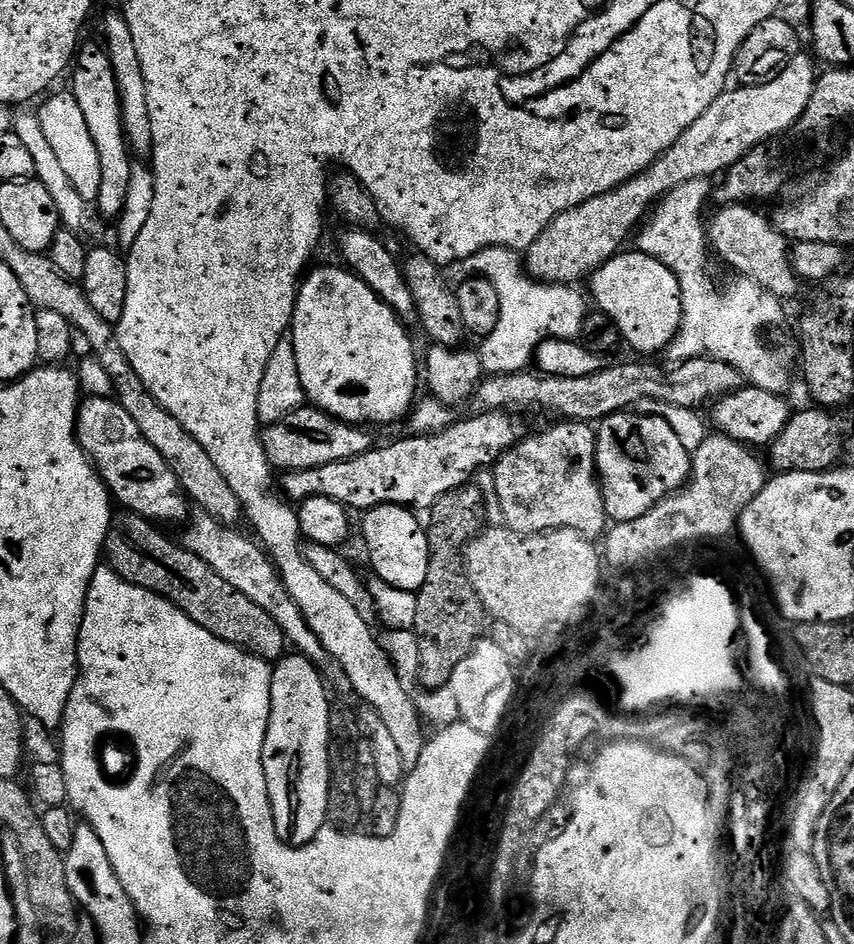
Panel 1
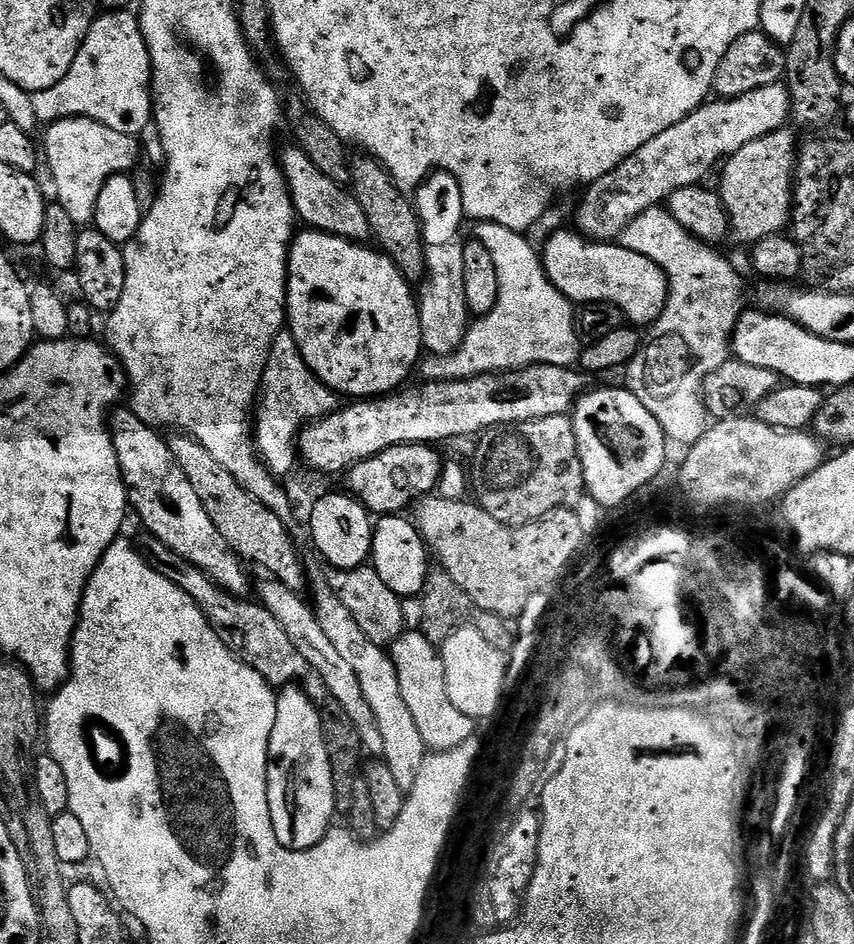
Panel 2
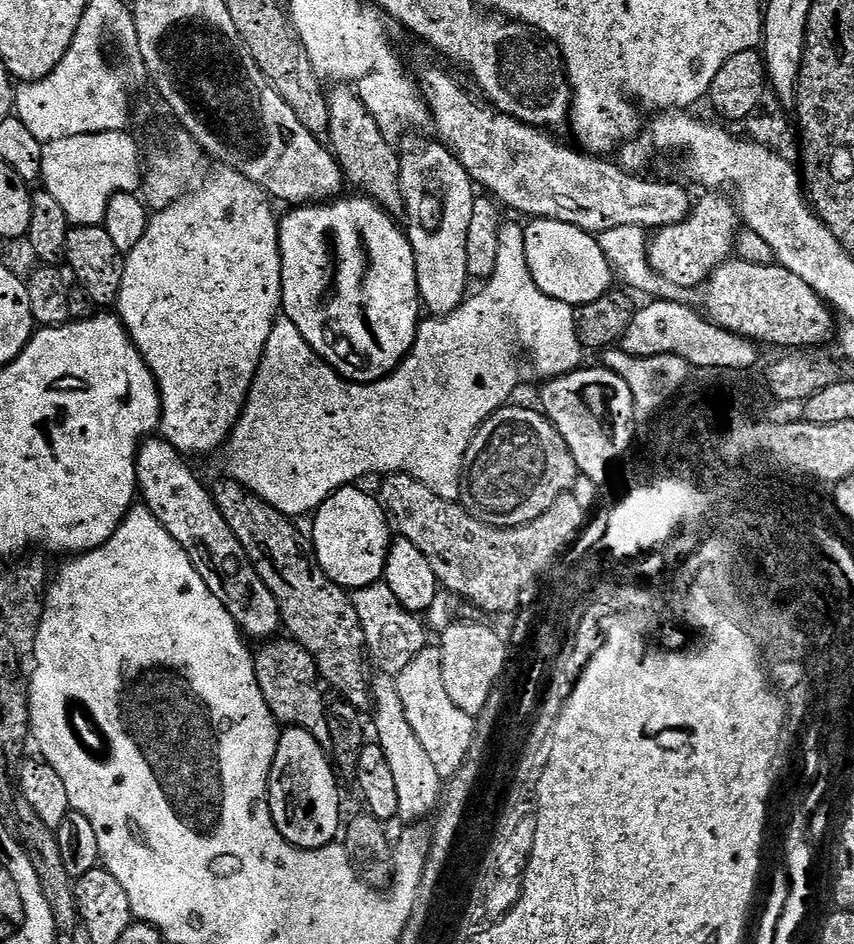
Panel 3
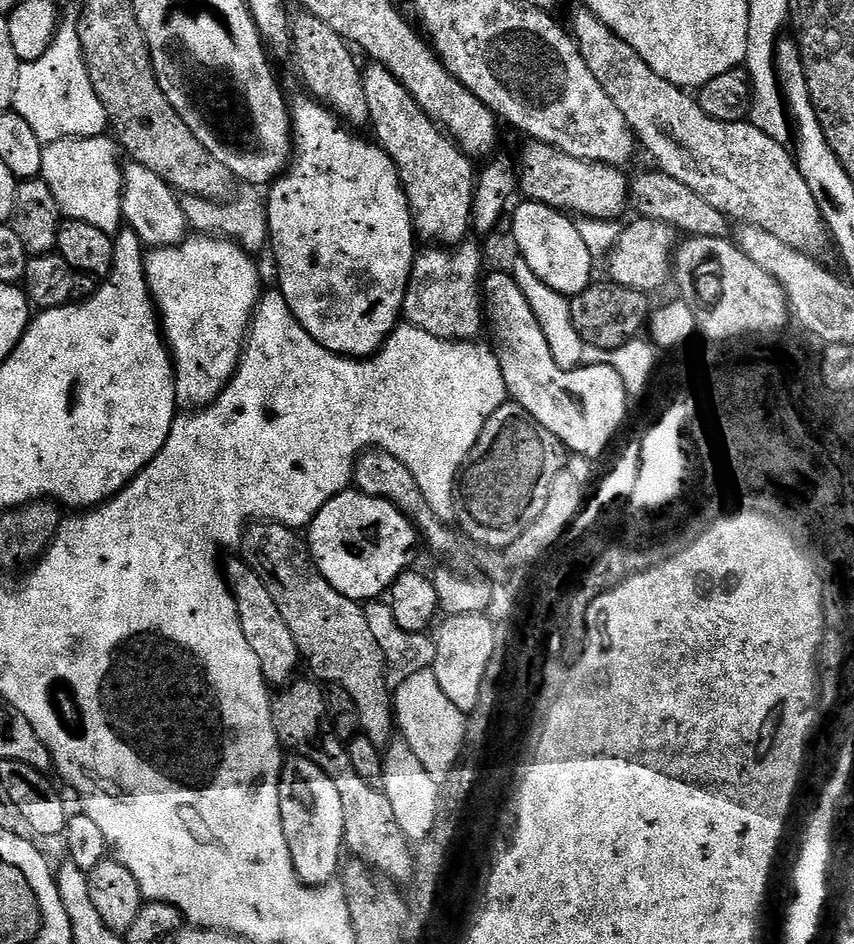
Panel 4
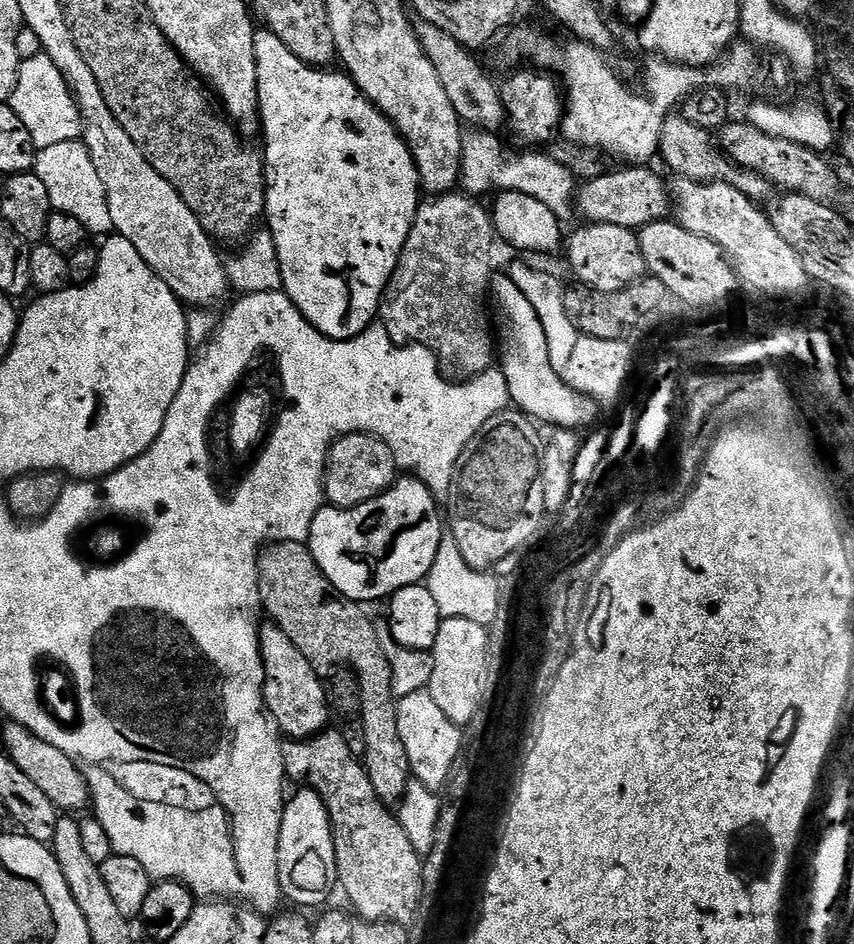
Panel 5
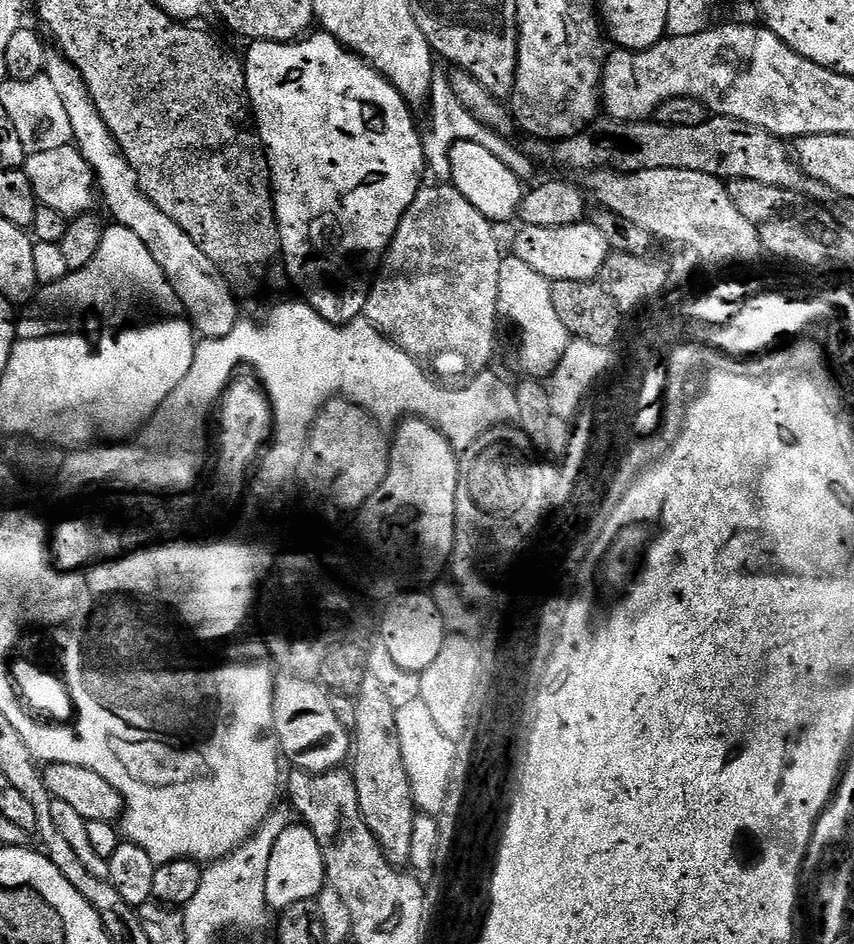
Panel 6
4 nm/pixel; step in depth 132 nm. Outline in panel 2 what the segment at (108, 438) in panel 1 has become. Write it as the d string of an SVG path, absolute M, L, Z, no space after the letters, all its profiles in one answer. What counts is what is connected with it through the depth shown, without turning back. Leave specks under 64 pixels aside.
M128 406L117 407L111 413L110 427L114 454L118 454L118 466L122 470L122 478L128 491L128 502L134 516L144 523L143 531L170 550L174 550L174 554L178 554L186 562L198 566L198 570L205 572L216 585L226 589L231 596L247 597L251 588L253 591L254 584L248 581L248 576L244 573L245 565L240 555L230 546L230 542L226 542L226 538L222 538L222 534L218 534L218 526L210 522L210 514L206 514L194 486L190 486L186 474L182 474L182 466L178 466L178 458L170 454L167 439L153 425L142 422L142 418L138 418L138 414L134 414Z

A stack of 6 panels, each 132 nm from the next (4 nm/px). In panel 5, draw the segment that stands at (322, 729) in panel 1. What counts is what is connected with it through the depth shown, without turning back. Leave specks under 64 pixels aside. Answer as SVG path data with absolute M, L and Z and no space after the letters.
M301 787L287 797L276 853L280 891L287 899L289 896L294 903L312 908L331 898L337 883L334 838L326 806L313 788Z

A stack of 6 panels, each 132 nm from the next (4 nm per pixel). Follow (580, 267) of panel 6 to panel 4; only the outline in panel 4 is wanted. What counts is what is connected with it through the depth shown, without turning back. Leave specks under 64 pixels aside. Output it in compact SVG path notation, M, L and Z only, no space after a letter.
M636 218L628 229L621 231L606 261L611 283L621 284L630 290L655 294L674 276L674 253L678 247L678 233L671 224L657 220Z

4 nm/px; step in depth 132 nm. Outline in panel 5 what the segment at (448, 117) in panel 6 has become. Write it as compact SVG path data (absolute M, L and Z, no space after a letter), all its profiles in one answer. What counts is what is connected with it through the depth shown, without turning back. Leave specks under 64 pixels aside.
M468 130L461 135L460 184L463 191L480 198L483 192L496 188L497 193L526 194L537 202L542 202L542 206L550 206L552 213L561 218L567 218L574 212L578 180L572 171L542 150L524 150L521 156L515 156L500 138L499 135L479 130Z

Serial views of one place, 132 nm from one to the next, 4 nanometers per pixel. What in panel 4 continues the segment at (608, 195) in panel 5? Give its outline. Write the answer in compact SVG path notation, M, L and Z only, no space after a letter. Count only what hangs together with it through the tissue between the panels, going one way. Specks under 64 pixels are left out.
M659 170L644 172L637 180L633 179L630 184L630 204L633 209L637 208L639 215L646 220L657 220L663 224L671 224L677 233L685 237L705 236L706 238L725 238L729 235L730 221L706 198L694 194L690 186L682 186L678 178L670 178L670 174Z

